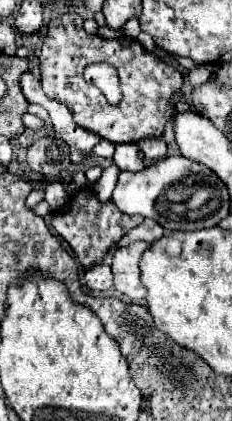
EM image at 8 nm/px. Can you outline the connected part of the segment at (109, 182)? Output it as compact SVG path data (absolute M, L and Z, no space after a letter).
M111 164L109 168L103 170L99 182L95 184L95 192L99 194L99 198L103 198L103 202L109 202L109 200L111 200L111 192L113 192L113 188L115 188L117 174L119 174L119 168L117 168L115 164Z

